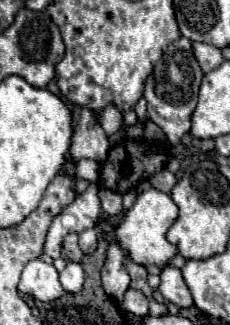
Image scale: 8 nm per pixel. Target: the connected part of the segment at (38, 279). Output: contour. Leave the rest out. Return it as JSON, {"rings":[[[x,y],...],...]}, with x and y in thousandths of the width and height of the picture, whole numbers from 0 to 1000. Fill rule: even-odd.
{"rings":[[[157,794],[104,818],[78,892],[122,905],[130,917],[183,923],[183,929],[217,929],[217,923],[278,911],[278,892],[252,868],[243,825],[226,812],[200,812],[174,794]]]}

